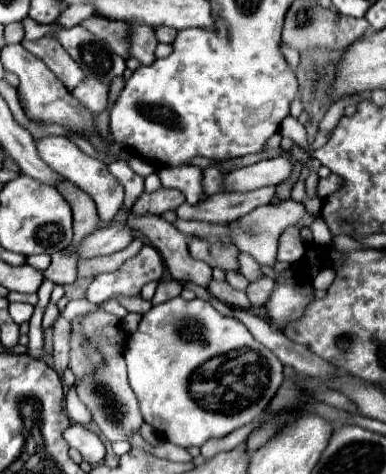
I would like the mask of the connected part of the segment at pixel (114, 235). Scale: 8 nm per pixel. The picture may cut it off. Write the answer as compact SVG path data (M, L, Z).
M114 221L106 227L96 229L92 235L88 235L76 251L84 259L98 257L98 255L112 255L116 251L126 249L132 239L134 239L132 229L126 223Z

